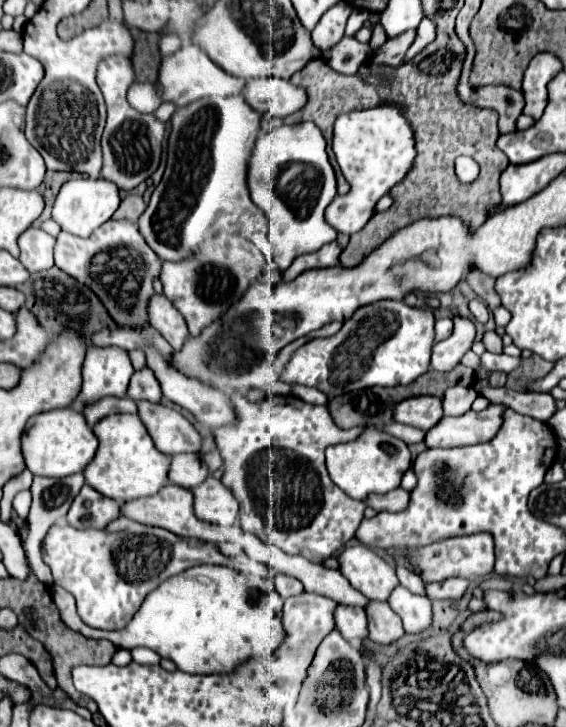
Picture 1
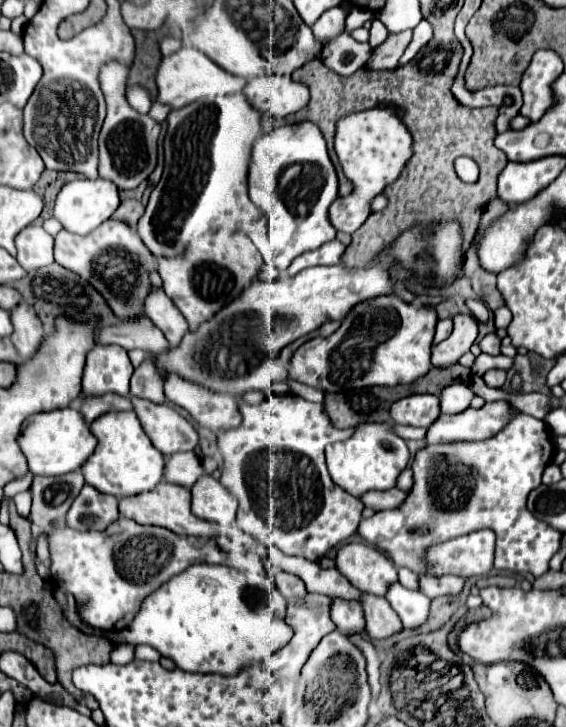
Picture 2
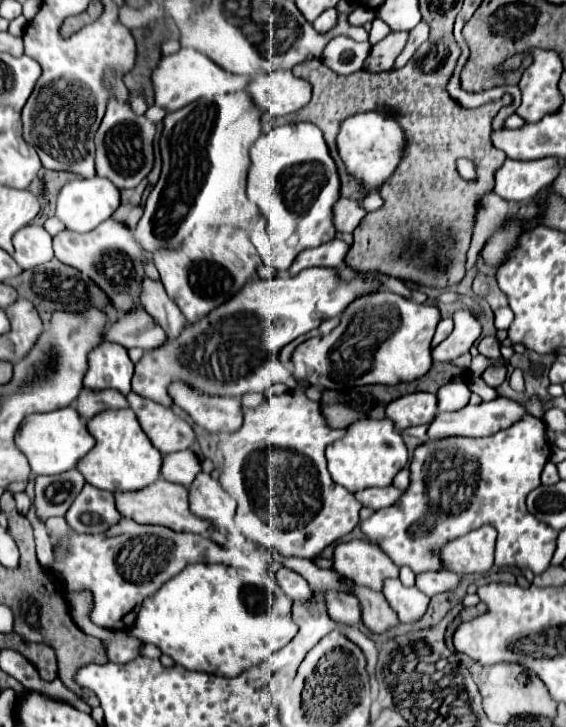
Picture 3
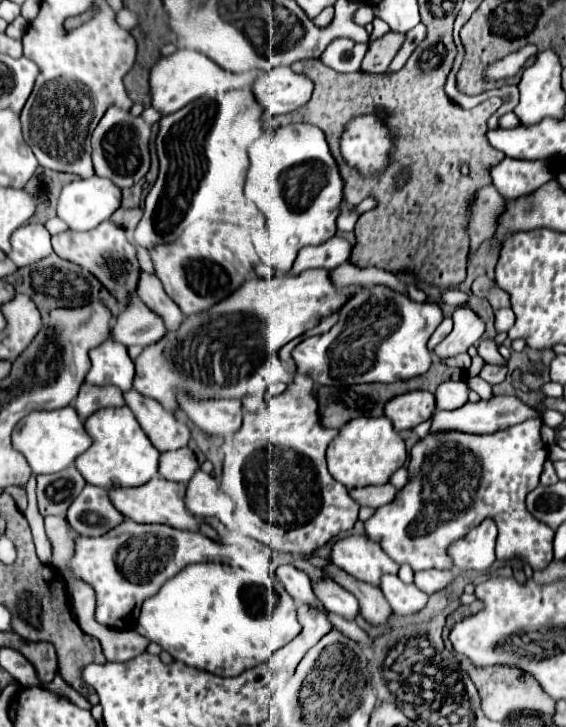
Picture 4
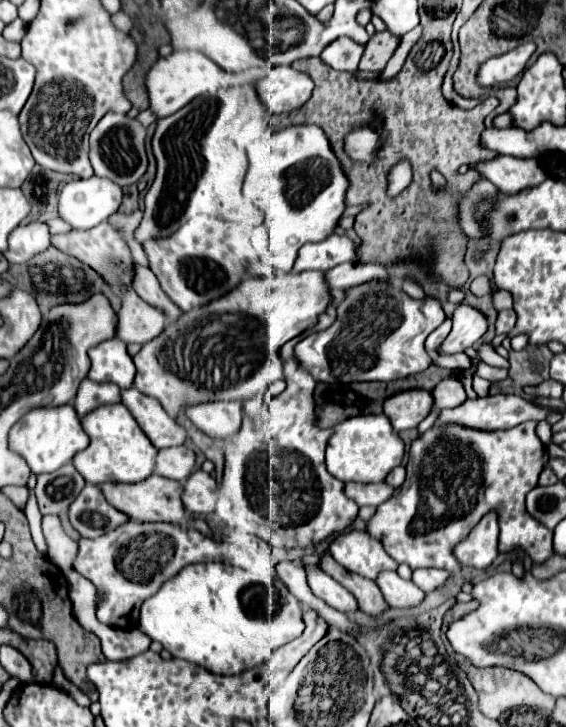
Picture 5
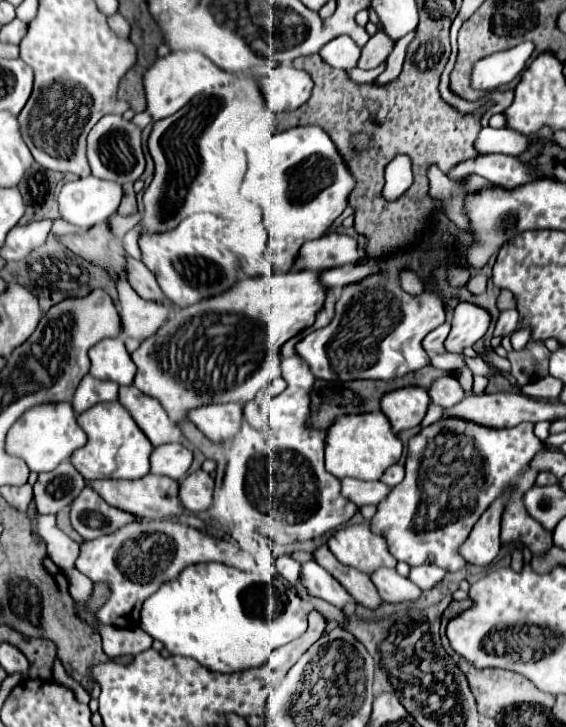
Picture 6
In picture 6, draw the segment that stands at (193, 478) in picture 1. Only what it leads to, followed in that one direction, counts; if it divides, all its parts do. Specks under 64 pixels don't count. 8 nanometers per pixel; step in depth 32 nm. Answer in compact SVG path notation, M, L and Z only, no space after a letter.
M182 444L158 446L152 454L152 474L162 474L174 480L182 480L192 466L192 452Z

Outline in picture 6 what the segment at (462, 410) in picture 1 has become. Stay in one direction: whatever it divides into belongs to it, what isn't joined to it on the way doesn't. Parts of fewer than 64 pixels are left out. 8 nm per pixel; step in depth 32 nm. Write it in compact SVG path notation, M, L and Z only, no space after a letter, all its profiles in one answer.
M454 376L438 378L438 382L434 382L434 386L430 386L428 394L430 394L432 402L442 408L452 408L454 404L458 404L464 398L464 390Z

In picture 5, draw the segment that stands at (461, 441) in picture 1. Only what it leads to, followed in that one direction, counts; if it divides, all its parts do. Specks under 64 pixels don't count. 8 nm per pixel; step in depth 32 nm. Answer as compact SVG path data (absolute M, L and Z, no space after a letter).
M496 394L496 396L488 396L488 398L476 398L476 400L466 400L462 406L454 408L454 410L440 410L436 424L456 424L462 428L470 428L470 430L484 430L484 432L494 432L494 430L504 430L504 428L512 428L518 426L526 420L544 420L546 414L550 410L536 406L532 402L526 402L520 396L508 396L508 394Z

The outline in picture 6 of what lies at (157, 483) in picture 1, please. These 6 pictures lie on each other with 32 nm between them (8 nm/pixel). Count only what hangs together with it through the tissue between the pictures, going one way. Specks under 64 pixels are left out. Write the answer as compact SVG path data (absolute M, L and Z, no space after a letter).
M114 402L114 406L94 406L90 414L78 416L78 424L86 432L88 444L82 450L76 450L70 460L84 476L84 480L138 480L150 474L150 456L154 452L154 446L120 402Z

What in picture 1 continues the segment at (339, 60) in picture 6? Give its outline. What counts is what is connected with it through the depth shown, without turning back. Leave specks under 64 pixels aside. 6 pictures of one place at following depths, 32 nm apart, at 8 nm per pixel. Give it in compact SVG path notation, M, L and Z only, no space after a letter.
M342 38L342 44L338 44L330 54L324 54L324 60L342 74L356 74L360 64L370 60L372 48L368 44L360 44L356 38Z

